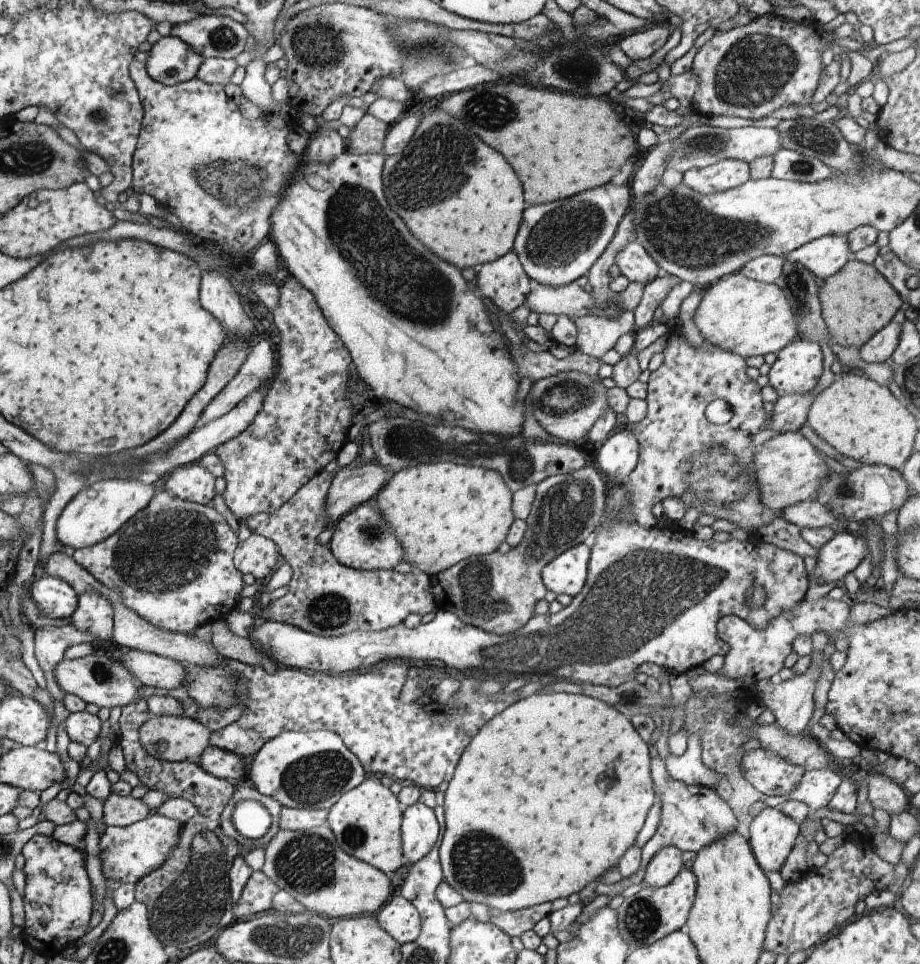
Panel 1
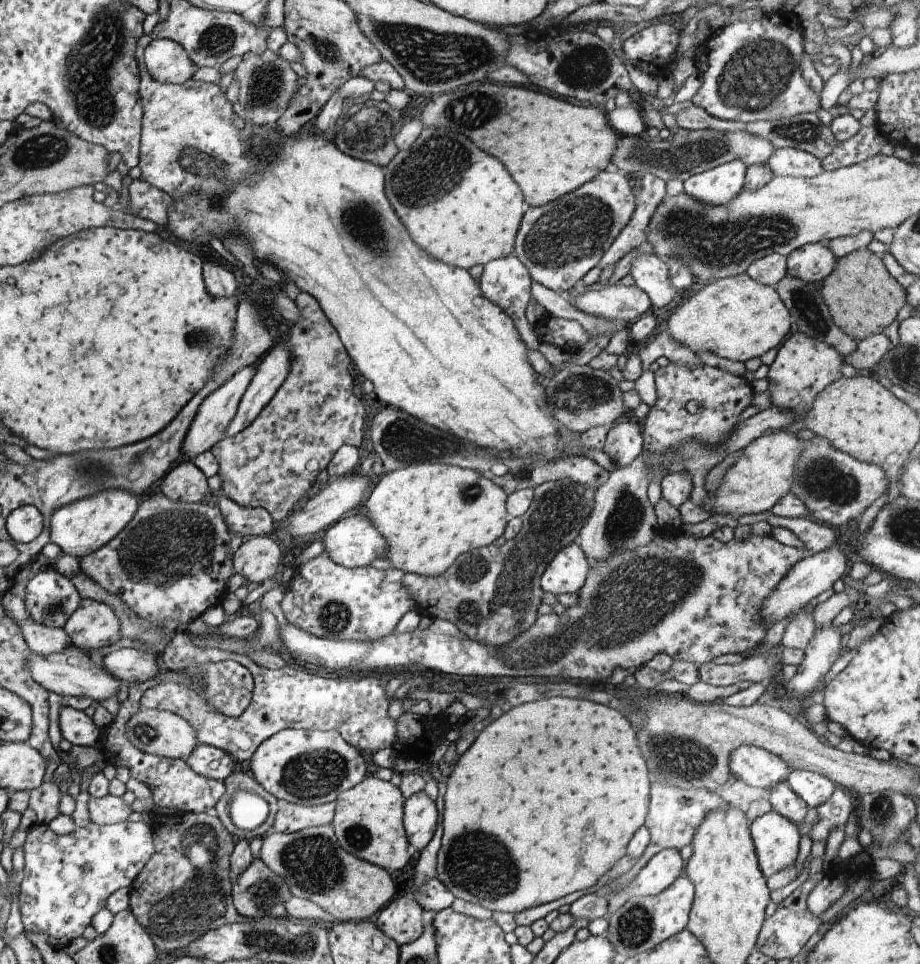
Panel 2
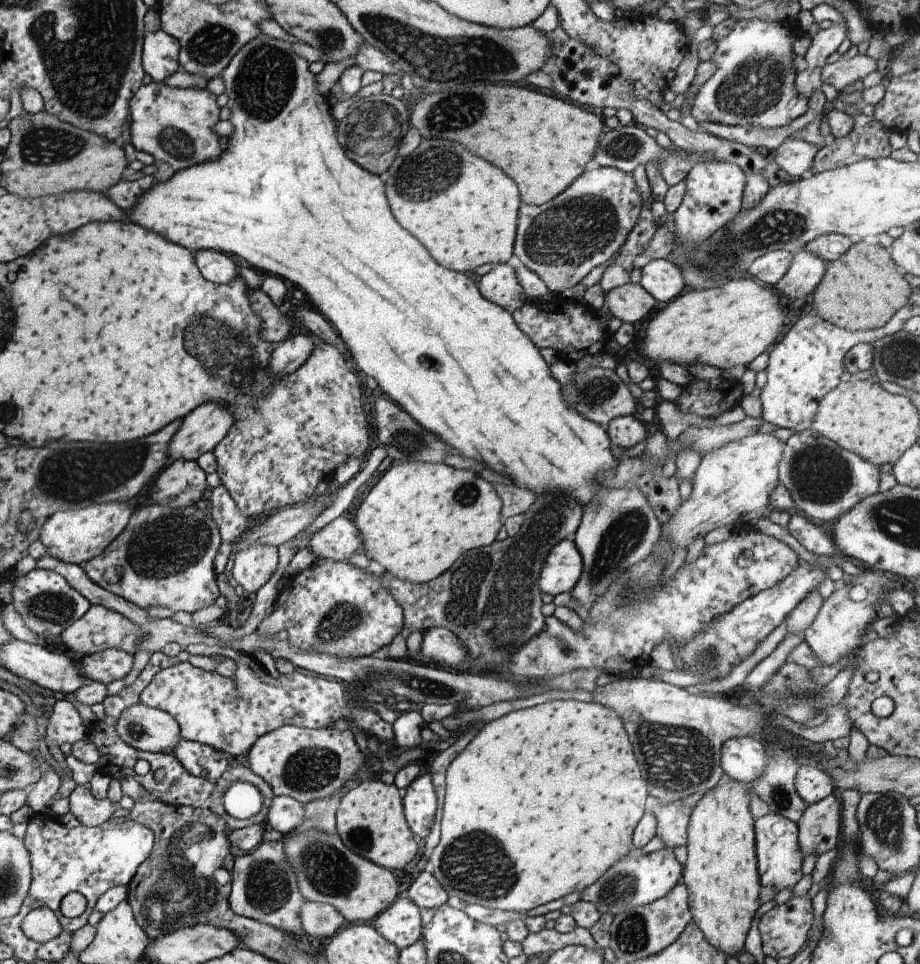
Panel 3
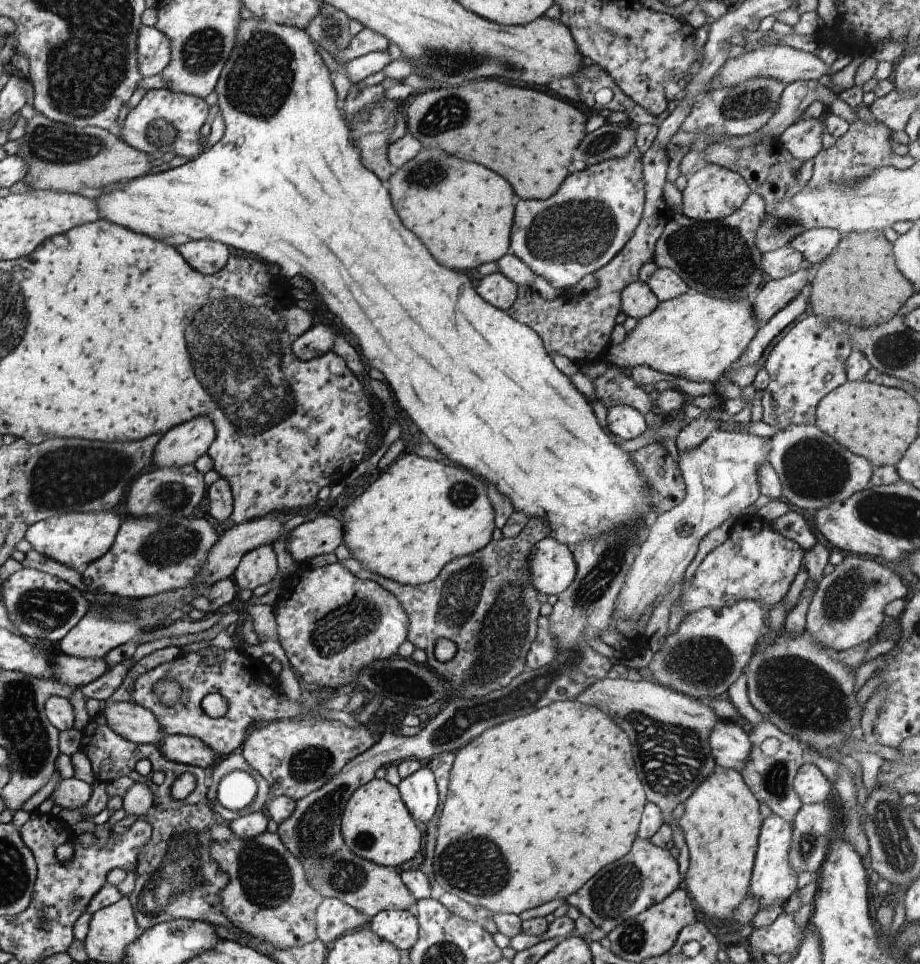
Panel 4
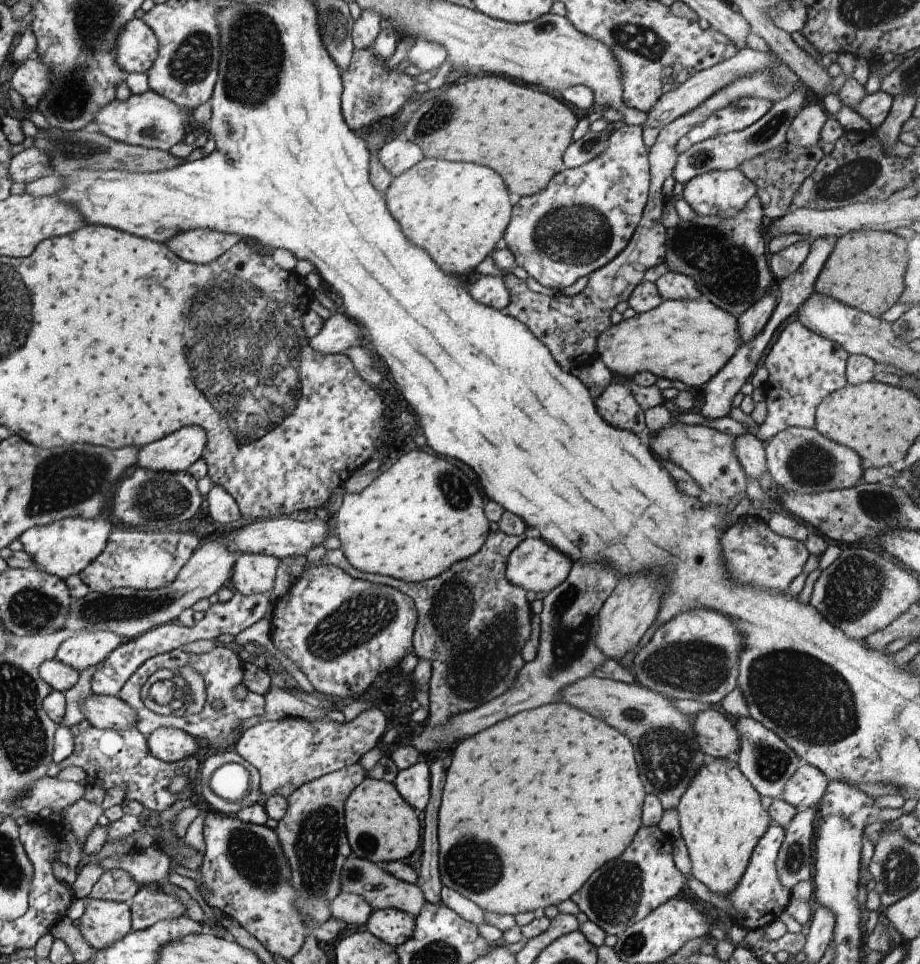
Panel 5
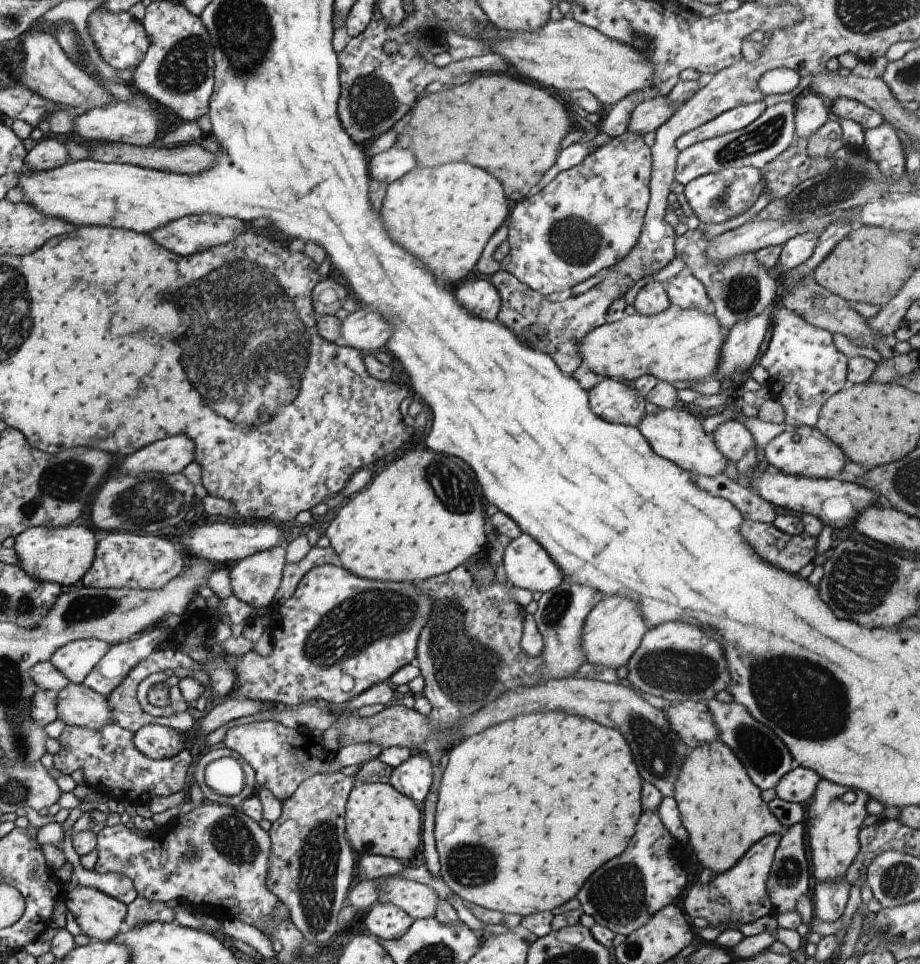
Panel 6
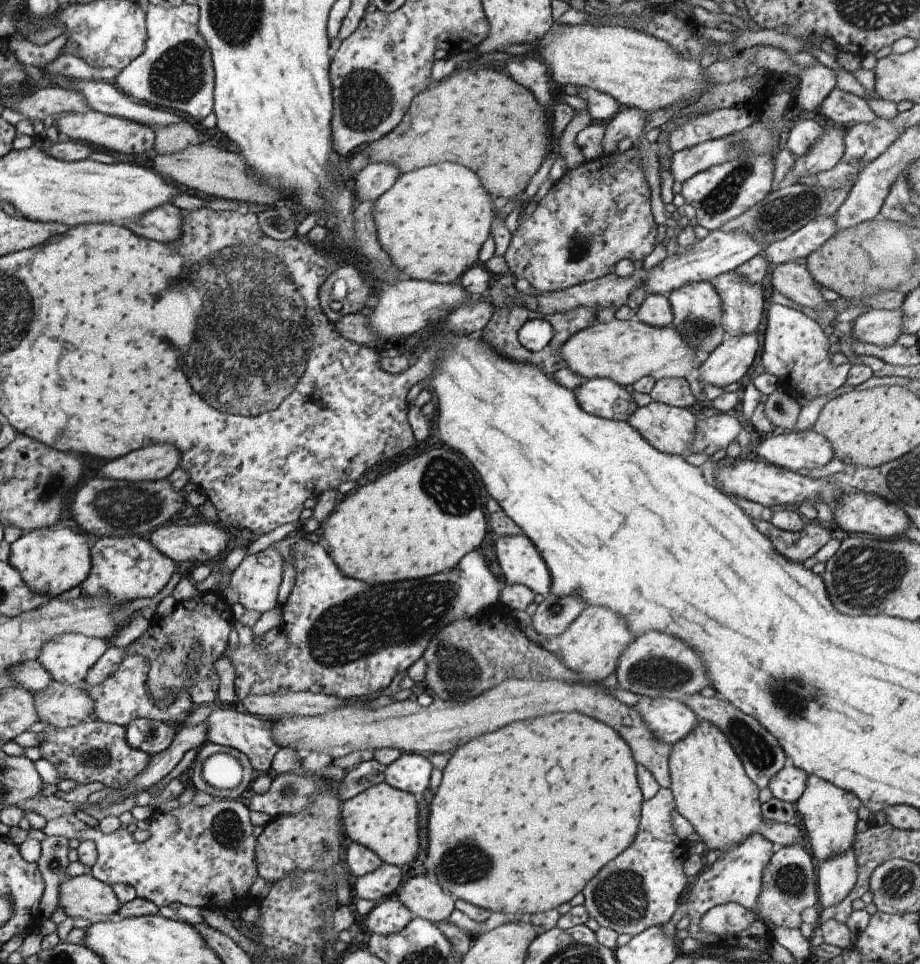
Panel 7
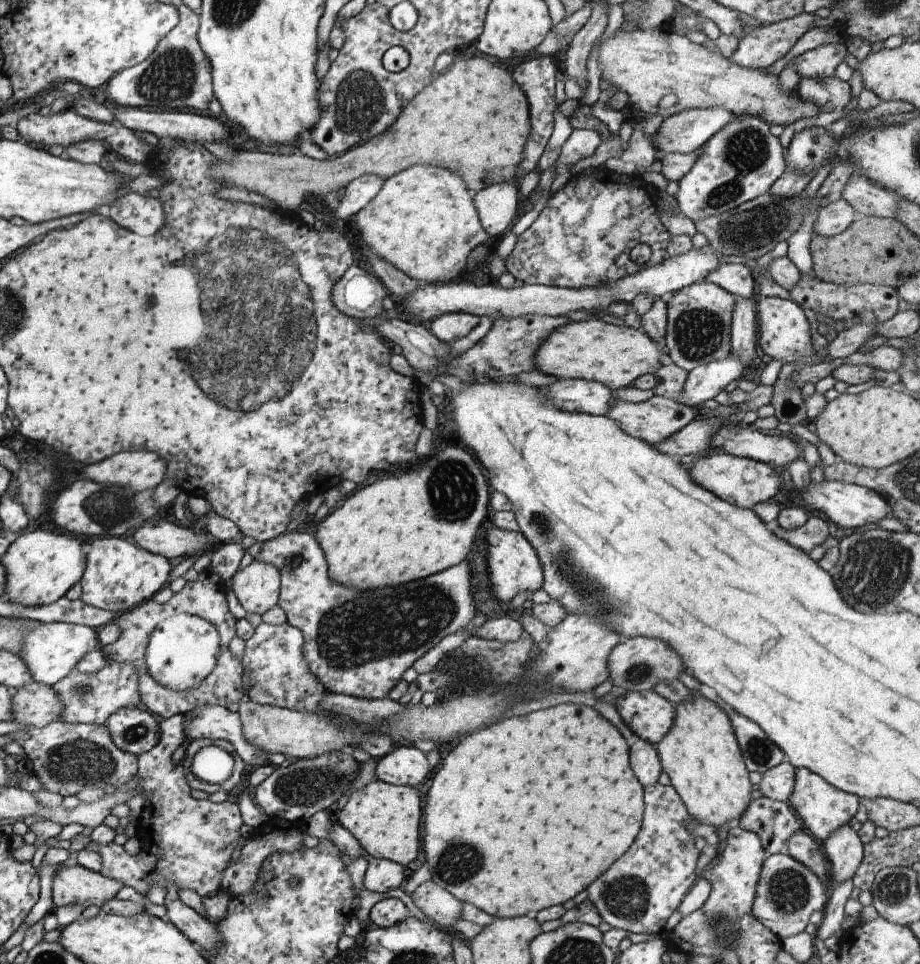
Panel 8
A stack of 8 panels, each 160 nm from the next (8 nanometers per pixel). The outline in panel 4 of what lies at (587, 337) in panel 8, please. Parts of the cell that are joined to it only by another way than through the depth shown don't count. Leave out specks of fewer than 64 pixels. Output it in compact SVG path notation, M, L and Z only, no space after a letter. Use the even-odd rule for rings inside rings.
M694 291L662 301L648 316L637 320L635 328L627 332L622 342L610 344L602 359L606 364L620 367L625 371L646 365L664 374L694 382L712 382L714 385L719 376L739 359L759 329L753 315L752 303L751 306L747 304L746 301L731 301Z

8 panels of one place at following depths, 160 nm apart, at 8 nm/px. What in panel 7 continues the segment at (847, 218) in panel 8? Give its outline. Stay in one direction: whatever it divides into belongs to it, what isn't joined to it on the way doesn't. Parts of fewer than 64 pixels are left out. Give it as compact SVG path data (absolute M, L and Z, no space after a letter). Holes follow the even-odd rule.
M812 216L812 220L802 225L795 233L784 240L770 243L757 256L763 256L772 267L788 261L806 259L811 252L818 250L837 232L834 216Z

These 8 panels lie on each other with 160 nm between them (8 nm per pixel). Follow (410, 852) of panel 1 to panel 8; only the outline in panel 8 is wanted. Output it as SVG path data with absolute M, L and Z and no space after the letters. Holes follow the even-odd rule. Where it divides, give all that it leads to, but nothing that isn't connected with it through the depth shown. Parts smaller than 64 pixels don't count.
M406 744L396 745L389 755L377 759L375 766L376 779L393 785L416 787L428 772L425 752Z

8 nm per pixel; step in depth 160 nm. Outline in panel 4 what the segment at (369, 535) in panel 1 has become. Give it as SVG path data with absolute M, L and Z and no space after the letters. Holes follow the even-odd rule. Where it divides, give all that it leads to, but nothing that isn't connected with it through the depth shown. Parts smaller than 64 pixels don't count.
M328 515L304 520L292 530L285 530L287 551L296 562L334 552L343 542L343 524Z

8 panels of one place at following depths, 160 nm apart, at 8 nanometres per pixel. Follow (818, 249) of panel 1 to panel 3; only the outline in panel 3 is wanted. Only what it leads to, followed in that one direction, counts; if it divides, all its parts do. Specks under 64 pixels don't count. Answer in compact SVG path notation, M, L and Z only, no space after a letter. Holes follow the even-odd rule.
M797 251L788 272L773 289L780 297L786 296L788 300L811 297L814 288L818 286L818 281L824 276L826 265L826 261L810 251Z

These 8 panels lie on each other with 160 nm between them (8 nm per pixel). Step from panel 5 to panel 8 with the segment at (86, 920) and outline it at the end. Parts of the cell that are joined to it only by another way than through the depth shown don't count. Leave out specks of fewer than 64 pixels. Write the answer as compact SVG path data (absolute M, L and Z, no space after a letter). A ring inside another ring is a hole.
M76 862L60 865L52 877L51 885L56 908L76 903L100 907L118 896L125 886L114 877L91 871Z

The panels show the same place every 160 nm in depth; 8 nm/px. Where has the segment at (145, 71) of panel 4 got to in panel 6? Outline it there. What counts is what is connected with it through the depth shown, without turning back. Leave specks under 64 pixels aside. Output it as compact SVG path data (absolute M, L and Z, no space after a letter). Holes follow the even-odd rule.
M105 6L95 8L87 18L87 27L98 54L115 70L124 70L124 68L133 70L144 60L149 50L151 41L145 25L132 17L129 11L111 13Z

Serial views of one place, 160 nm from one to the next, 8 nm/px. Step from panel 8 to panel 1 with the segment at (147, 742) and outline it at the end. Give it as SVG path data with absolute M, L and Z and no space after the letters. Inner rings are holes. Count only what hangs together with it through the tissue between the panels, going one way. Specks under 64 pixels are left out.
M210 746L200 756L199 766L215 778L235 783L245 779L243 759L234 752Z

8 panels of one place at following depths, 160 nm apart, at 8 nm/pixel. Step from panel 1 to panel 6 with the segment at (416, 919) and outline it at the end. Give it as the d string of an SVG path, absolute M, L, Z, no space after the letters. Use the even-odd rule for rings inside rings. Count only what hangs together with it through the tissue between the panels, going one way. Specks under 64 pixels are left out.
M376 902L364 914L366 928L378 939L397 939L413 923L413 918L402 908L391 902Z

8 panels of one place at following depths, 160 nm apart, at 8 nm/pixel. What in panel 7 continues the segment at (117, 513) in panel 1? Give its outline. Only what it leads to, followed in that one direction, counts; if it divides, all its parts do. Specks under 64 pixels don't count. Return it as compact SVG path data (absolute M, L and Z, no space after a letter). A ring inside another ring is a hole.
M68 526L42 527L22 535L11 544L8 562L18 569L30 589L52 598L84 583L93 566L86 538Z

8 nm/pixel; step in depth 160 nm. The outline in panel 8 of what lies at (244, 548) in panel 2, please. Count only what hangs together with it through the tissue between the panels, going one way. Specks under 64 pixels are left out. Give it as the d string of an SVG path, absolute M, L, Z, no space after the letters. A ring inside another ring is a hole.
M254 560L232 578L232 589L246 612L263 615L278 604L281 576L275 566Z

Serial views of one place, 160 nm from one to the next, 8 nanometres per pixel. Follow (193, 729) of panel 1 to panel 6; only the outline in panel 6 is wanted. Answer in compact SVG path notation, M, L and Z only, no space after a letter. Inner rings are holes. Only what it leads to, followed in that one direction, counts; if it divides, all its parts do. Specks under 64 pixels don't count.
M70 683L54 693L57 718L66 725L98 730L113 722L113 709L108 698L85 684Z

